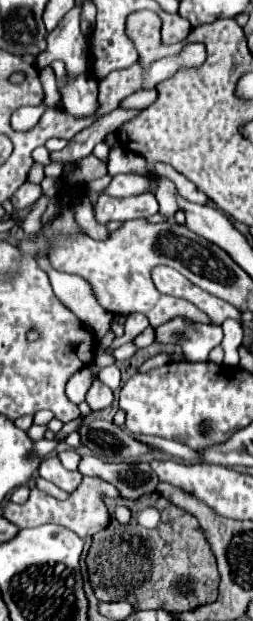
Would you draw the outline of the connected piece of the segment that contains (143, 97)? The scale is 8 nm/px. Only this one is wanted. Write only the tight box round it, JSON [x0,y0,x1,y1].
[120,89,158,109]

